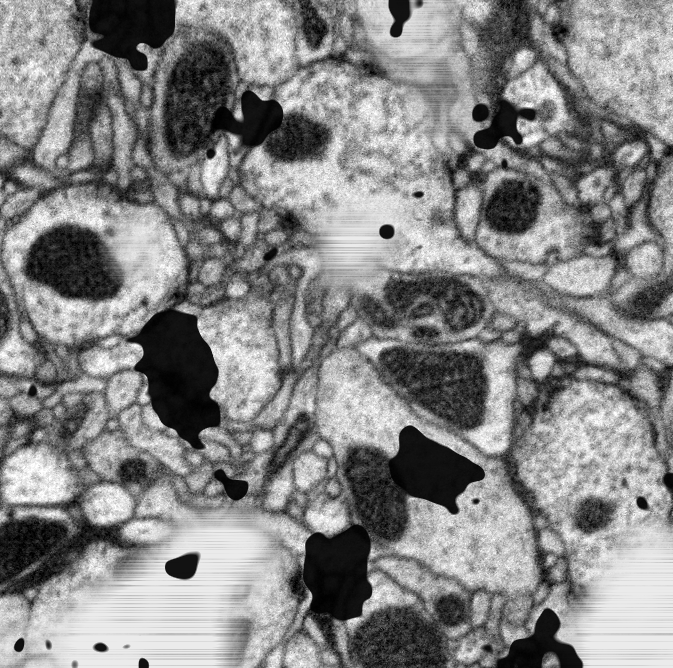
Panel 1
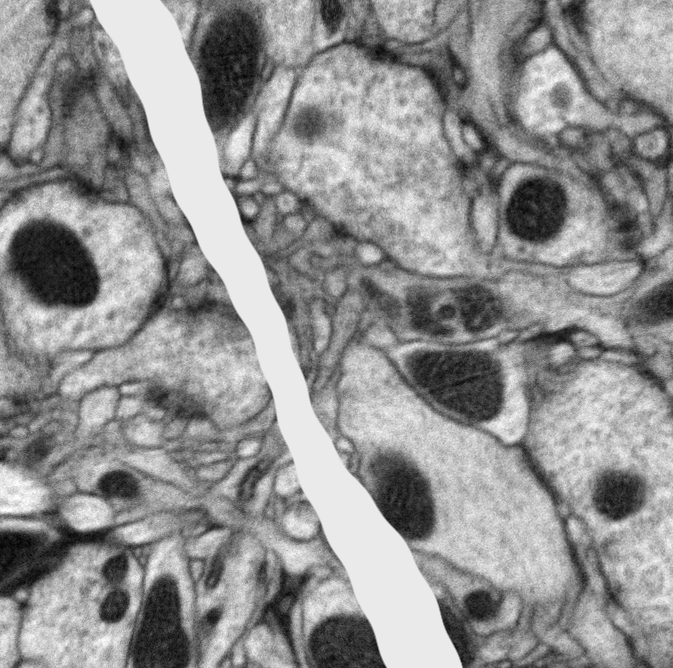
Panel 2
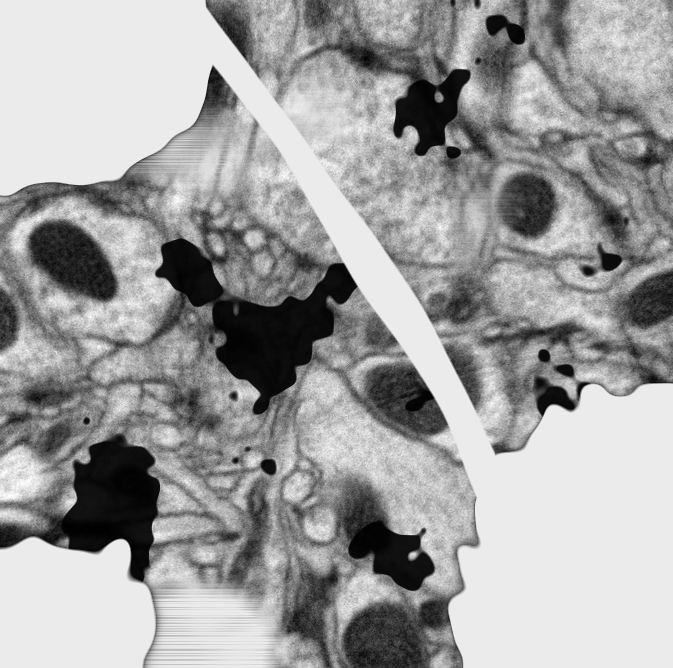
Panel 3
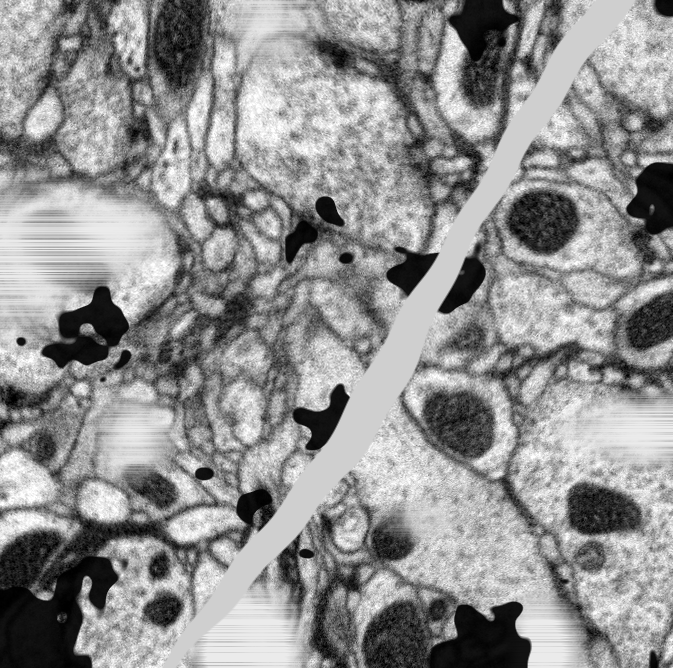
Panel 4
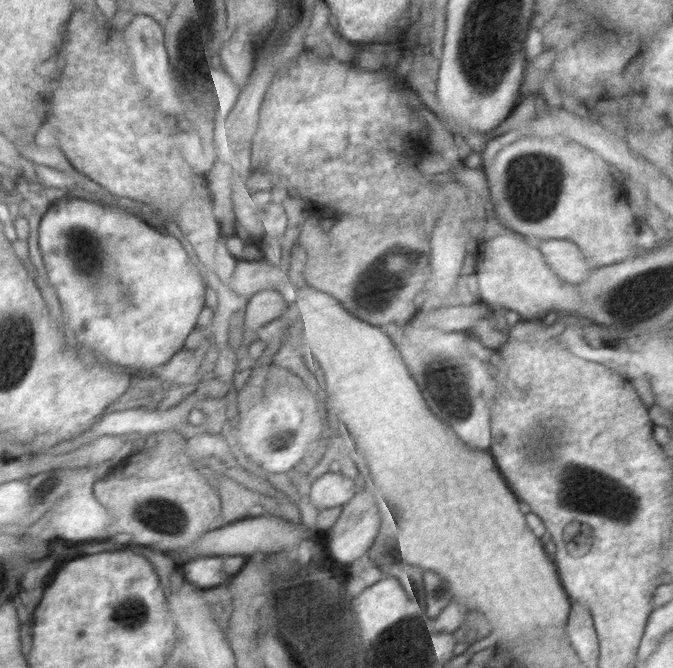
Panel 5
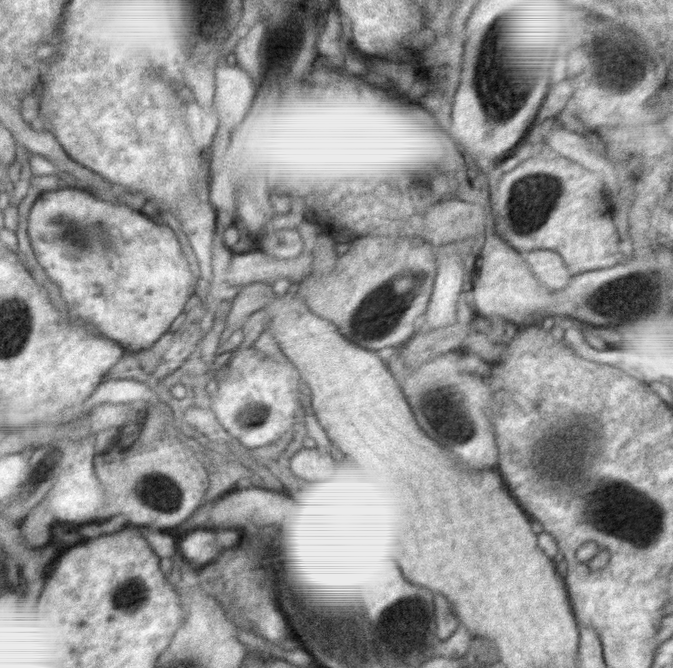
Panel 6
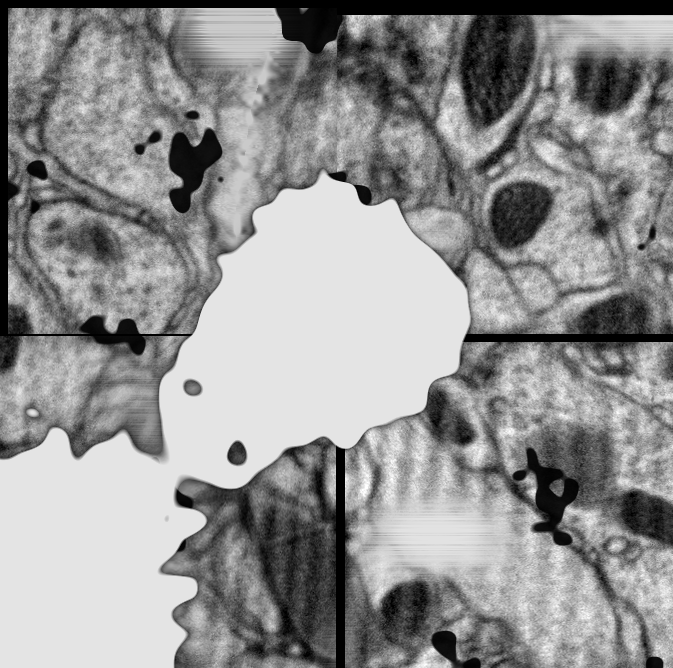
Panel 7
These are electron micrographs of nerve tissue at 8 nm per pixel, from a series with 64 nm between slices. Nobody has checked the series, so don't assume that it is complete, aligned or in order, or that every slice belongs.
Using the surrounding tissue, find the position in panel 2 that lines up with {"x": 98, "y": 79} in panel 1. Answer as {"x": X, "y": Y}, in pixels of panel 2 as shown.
{"x": 71, "y": 74}

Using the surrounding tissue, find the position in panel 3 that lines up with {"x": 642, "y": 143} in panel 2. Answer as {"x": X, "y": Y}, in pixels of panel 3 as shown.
{"x": 621, "y": 147}

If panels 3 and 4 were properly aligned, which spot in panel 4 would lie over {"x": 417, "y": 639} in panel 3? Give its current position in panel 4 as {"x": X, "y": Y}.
{"x": 425, "y": 635}

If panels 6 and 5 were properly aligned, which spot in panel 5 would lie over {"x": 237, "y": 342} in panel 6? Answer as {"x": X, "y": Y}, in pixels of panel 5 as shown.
{"x": 256, "y": 357}

